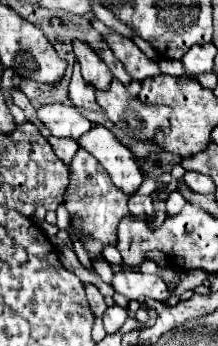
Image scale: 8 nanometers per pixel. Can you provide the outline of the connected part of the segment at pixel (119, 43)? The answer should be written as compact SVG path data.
M112 32L110 36L106 36L106 42L110 44L110 50L114 52L114 56L124 64L126 72L142 82L146 78L156 78L160 74L160 68L156 62L152 62L150 58L146 58L146 54L128 38L122 38L120 34Z

